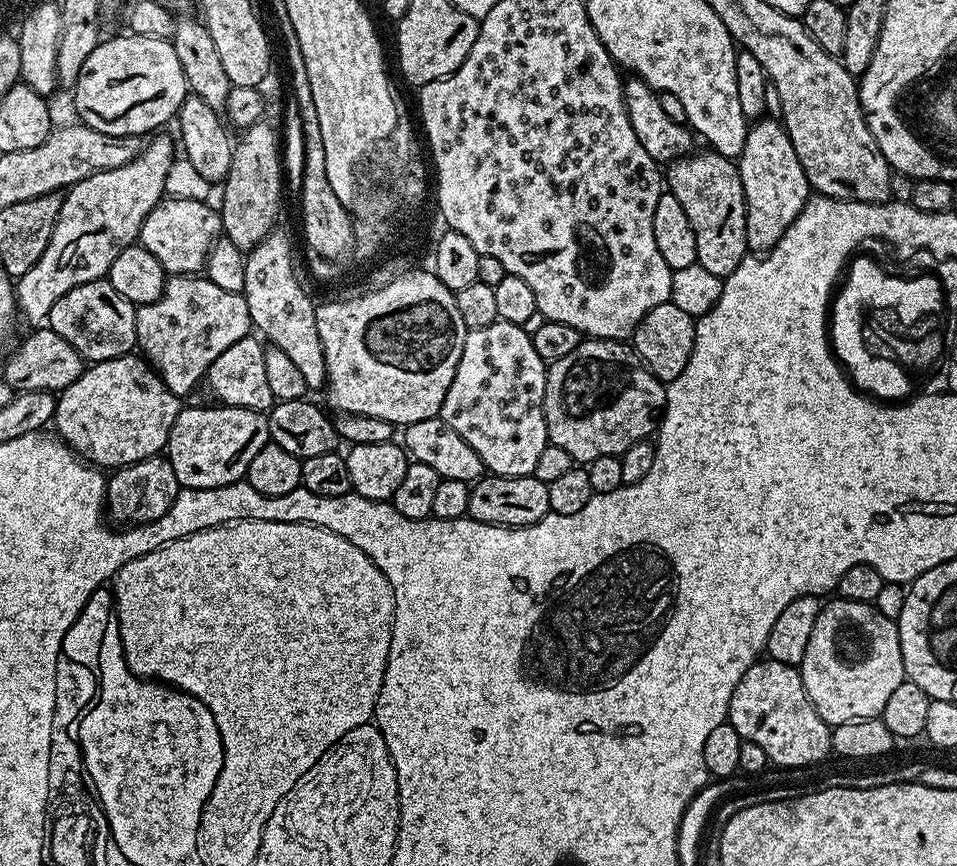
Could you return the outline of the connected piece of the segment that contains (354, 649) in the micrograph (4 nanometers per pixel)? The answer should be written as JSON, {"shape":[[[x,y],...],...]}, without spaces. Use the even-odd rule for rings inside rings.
{"shape":[[[239,520],[238,522],[230,522],[229,524],[219,524],[213,528],[207,528],[201,532],[190,534],[186,538],[178,538],[174,542],[170,542],[158,550],[150,550],[150,555],[143,559],[134,558],[134,562],[126,562],[126,566],[122,566],[122,570],[118,570],[117,578],[114,583],[116,621],[120,624],[120,641],[124,647],[124,658],[128,662],[129,670],[132,671],[139,680],[151,680],[156,688],[173,689],[176,696],[190,694],[194,698],[198,698],[198,702],[202,702],[202,706],[206,706],[206,710],[210,710],[210,714],[214,717],[214,723],[218,726],[218,734],[222,738],[222,750],[224,751],[224,757],[222,758],[223,768],[220,771],[220,777],[214,779],[214,782],[212,782],[212,789],[214,791],[210,794],[210,797],[236,796],[236,800],[240,800],[240,804],[248,804],[248,816],[252,816],[252,820],[268,820],[270,814],[278,806],[278,802],[282,797],[290,794],[290,790],[300,781],[302,774],[306,774],[306,770],[310,770],[310,766],[314,766],[314,762],[318,762],[318,758],[322,758],[322,754],[326,754],[326,750],[333,748],[350,730],[367,724],[373,719],[376,711],[376,699],[382,690],[382,678],[384,677],[386,662],[390,654],[392,615],[394,614],[395,605],[396,603],[392,597],[390,582],[382,574],[382,570],[378,570],[378,566],[374,566],[374,562],[371,558],[366,554],[362,554],[362,550],[358,550],[358,546],[354,546],[354,542],[346,542],[346,538],[342,538],[338,534],[334,534],[322,526],[299,524],[298,522]]]}

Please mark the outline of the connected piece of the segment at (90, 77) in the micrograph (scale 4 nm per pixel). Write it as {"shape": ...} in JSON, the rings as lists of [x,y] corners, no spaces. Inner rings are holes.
{"shape":[[[123,34],[113,40],[101,39],[97,48],[91,51],[86,62],[82,63],[81,73],[74,85],[72,100],[76,103],[79,123],[104,135],[141,136],[146,132],[155,133],[168,119],[180,111],[182,102],[189,96],[188,79],[182,74],[182,62],[174,54],[171,39],[163,36],[138,36]]]}

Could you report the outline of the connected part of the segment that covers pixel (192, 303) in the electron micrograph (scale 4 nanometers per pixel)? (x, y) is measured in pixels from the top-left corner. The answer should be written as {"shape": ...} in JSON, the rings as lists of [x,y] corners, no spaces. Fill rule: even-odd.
{"shape":[[[200,274],[169,275],[158,300],[152,304],[139,305],[136,309],[136,343],[143,359],[156,369],[160,381],[181,398],[187,398],[195,390],[196,383],[199,380],[201,383],[207,377],[208,368],[214,362],[214,358],[218,358],[218,354],[230,350],[234,342],[238,342],[252,331],[250,310],[246,306],[243,294],[222,289]]]}

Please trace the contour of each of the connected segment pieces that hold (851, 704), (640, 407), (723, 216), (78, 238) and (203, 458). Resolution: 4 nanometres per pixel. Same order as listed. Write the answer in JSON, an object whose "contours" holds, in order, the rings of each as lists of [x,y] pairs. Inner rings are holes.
{"contours":[[[[833,598],[829,604],[827,601],[821,607],[818,619],[814,621],[810,642],[806,642],[806,654],[798,667],[810,702],[816,707],[817,714],[830,726],[851,720],[877,719],[890,699],[890,694],[894,694],[894,690],[898,690],[906,678],[897,621],[880,613],[872,604]]],[[[584,338],[566,358],[551,361],[547,369],[544,417],[548,438],[554,446],[562,446],[577,465],[586,466],[594,462],[594,458],[621,457],[634,442],[649,439],[657,431],[664,415],[666,385],[650,374],[635,348],[627,343]]],[[[711,150],[693,151],[673,160],[666,168],[667,191],[678,198],[690,226],[694,230],[696,263],[706,266],[710,274],[721,278],[729,276],[749,255],[746,242],[746,198],[742,178],[735,159]]],[[[159,136],[152,138],[157,138],[157,140],[149,139],[143,145],[143,151],[136,160],[127,162],[124,166],[118,166],[117,169],[94,173],[67,189],[56,224],[52,227],[52,237],[48,240],[46,250],[40,255],[39,262],[26,275],[19,277],[14,284],[19,315],[25,316],[32,326],[47,321],[54,302],[58,302],[58,298],[62,298],[70,290],[74,290],[74,286],[85,284],[91,280],[105,279],[111,269],[111,263],[114,262],[118,254],[137,243],[142,222],[165,195],[167,174],[174,161],[171,138]]],[[[181,407],[178,418],[174,418],[174,426],[170,430],[166,455],[170,466],[174,466],[174,474],[181,488],[217,488],[233,484],[245,479],[250,462],[254,462],[254,454],[262,450],[262,446],[270,443],[268,439],[268,417],[264,412],[255,412],[253,408],[188,408]]]]}

